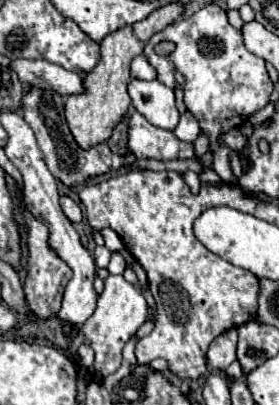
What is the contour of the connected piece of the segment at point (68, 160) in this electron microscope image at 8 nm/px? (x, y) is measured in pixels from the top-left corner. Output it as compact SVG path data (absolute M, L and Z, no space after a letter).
M27 87L27 93L23 95L23 107L21 107L21 113L23 113L23 119L29 123L29 127L33 129L35 137L37 137L37 143L45 155L45 163L49 167L49 171L53 173L53 177L57 181L61 181L63 185L67 187L77 187L81 183L85 183L89 177L97 177L97 175L105 175L109 171L119 171L121 167L125 165L137 165L139 169L151 169L151 171L179 171L179 173L185 173L185 171L195 171L195 173L201 173L205 167L211 167L213 163L213 151L207 151L205 155L199 157L193 157L193 159L173 159L173 161L157 161L157 159L137 159L133 157L131 153L127 155L115 155L109 151L107 143L99 143L91 149L81 149L69 127L67 127L67 121L65 121L65 113L63 113L63 97L53 93L53 91L41 91L41 89L31 89Z

